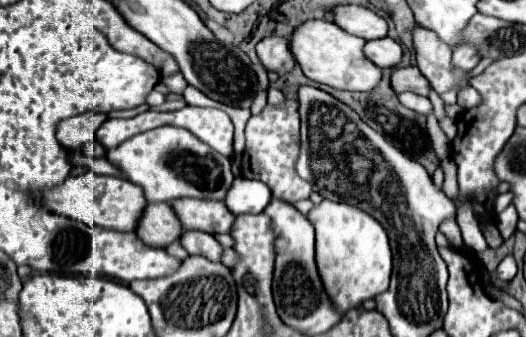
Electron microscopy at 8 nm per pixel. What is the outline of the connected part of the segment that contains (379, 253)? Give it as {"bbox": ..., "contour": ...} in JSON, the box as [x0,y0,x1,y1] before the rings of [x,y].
{"bbox":[308,199,392,311],"contour":[[[324,199],[308,213],[308,219],[316,229],[316,263],[320,267],[320,277],[324,279],[324,287],[328,287],[328,295],[332,295],[332,303],[336,303],[340,311],[360,307],[360,303],[364,303],[366,299],[372,299],[378,293],[384,293],[388,289],[390,273],[392,273],[390,241],[384,227],[372,215],[364,213],[354,205],[334,203]]]}

